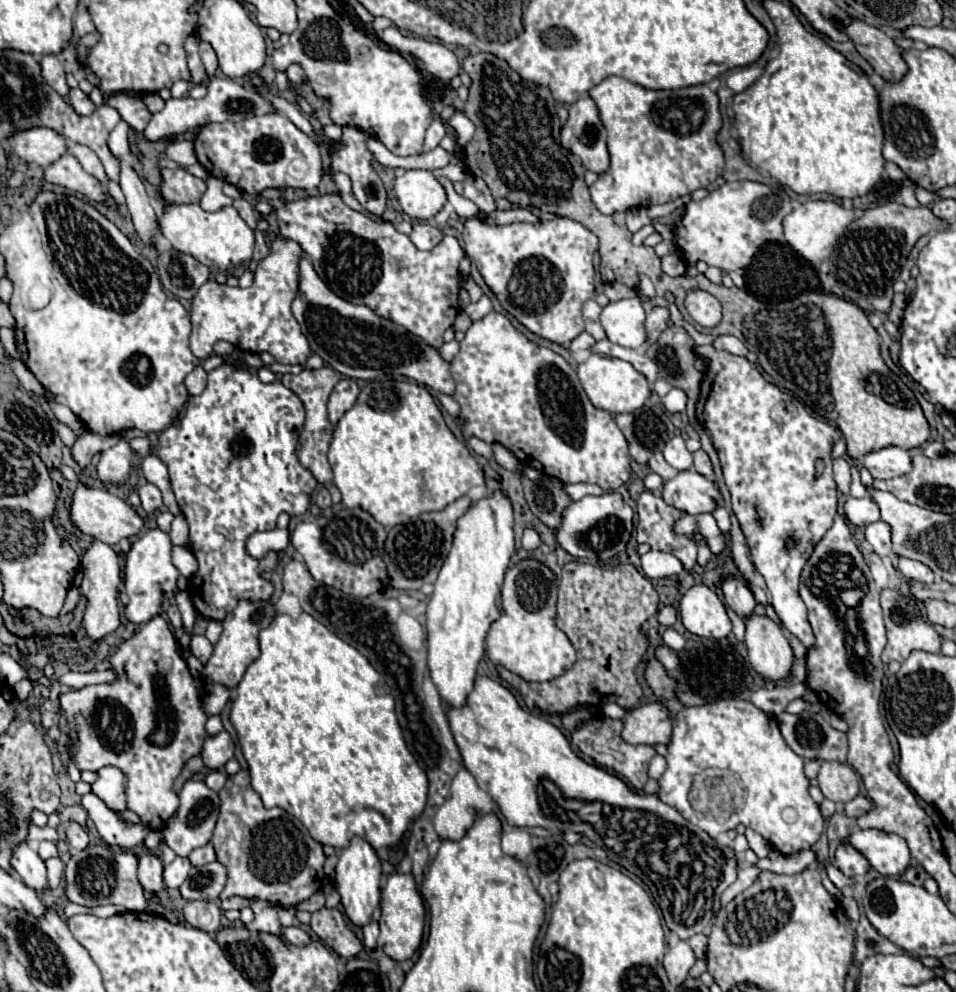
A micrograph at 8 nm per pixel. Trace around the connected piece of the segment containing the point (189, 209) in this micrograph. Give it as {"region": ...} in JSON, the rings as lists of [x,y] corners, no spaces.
{"region":[[[163,203],[163,213],[159,217],[159,229],[169,243],[209,267],[209,271],[219,271],[223,275],[237,275],[253,259],[255,231],[239,217],[235,207],[223,207],[215,213],[203,211],[199,205],[167,205]]]}

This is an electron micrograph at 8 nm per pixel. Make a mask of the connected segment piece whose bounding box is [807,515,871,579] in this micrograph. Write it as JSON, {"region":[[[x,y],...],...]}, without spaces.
{"region":[[[841,515],[835,517],[833,527],[827,531],[823,541],[815,547],[813,557],[807,563],[807,569],[811,569],[815,563],[819,563],[819,559],[823,559],[823,555],[831,555],[831,551],[839,551],[839,555],[851,555],[851,561],[855,563],[855,567],[859,567],[859,571],[863,571],[863,575],[867,575],[867,579],[871,579],[869,567],[863,561],[863,555],[859,553],[855,541],[853,541],[846,518]]]}

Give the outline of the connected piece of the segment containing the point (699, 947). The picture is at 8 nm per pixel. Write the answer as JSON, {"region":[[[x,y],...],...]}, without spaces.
{"region":[[[699,933],[699,935],[693,935],[691,939],[687,939],[687,943],[693,947],[693,951],[695,951],[695,957],[697,957],[697,959],[705,959],[707,937],[705,937],[703,933]]]}

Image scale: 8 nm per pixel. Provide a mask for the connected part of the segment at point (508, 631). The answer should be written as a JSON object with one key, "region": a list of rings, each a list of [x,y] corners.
{"region":[[[521,559],[505,573],[501,587],[503,613],[487,633],[487,655],[525,681],[549,681],[561,677],[575,663],[575,647],[555,625],[557,575],[537,559]]]}

